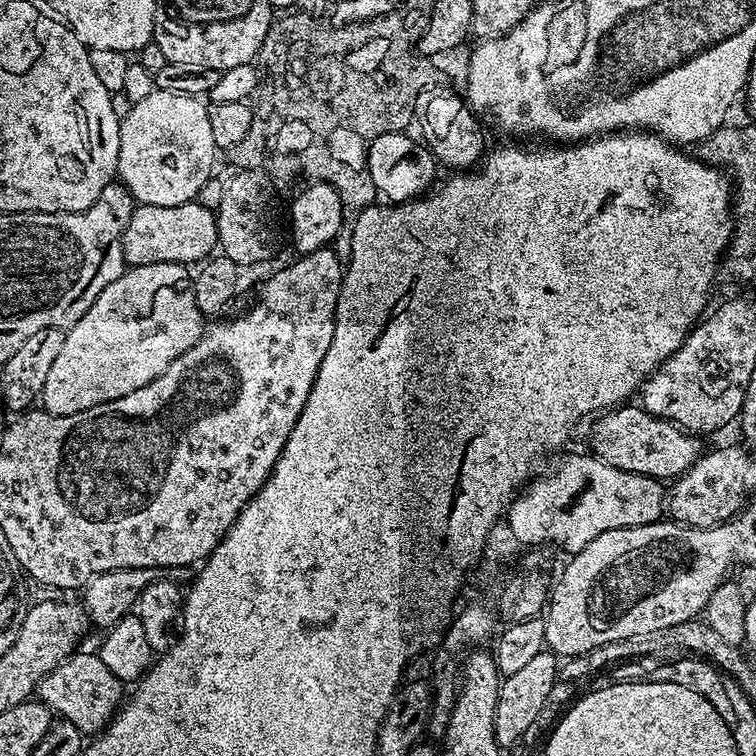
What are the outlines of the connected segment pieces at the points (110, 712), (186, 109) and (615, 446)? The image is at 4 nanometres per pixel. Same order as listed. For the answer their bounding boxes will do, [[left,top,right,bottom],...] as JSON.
[[38,650,126,734],[116,90,218,206],[591,406,702,482]]

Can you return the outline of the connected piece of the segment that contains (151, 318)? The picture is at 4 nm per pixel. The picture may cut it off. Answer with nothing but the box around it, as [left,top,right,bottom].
[42,262,206,416]

